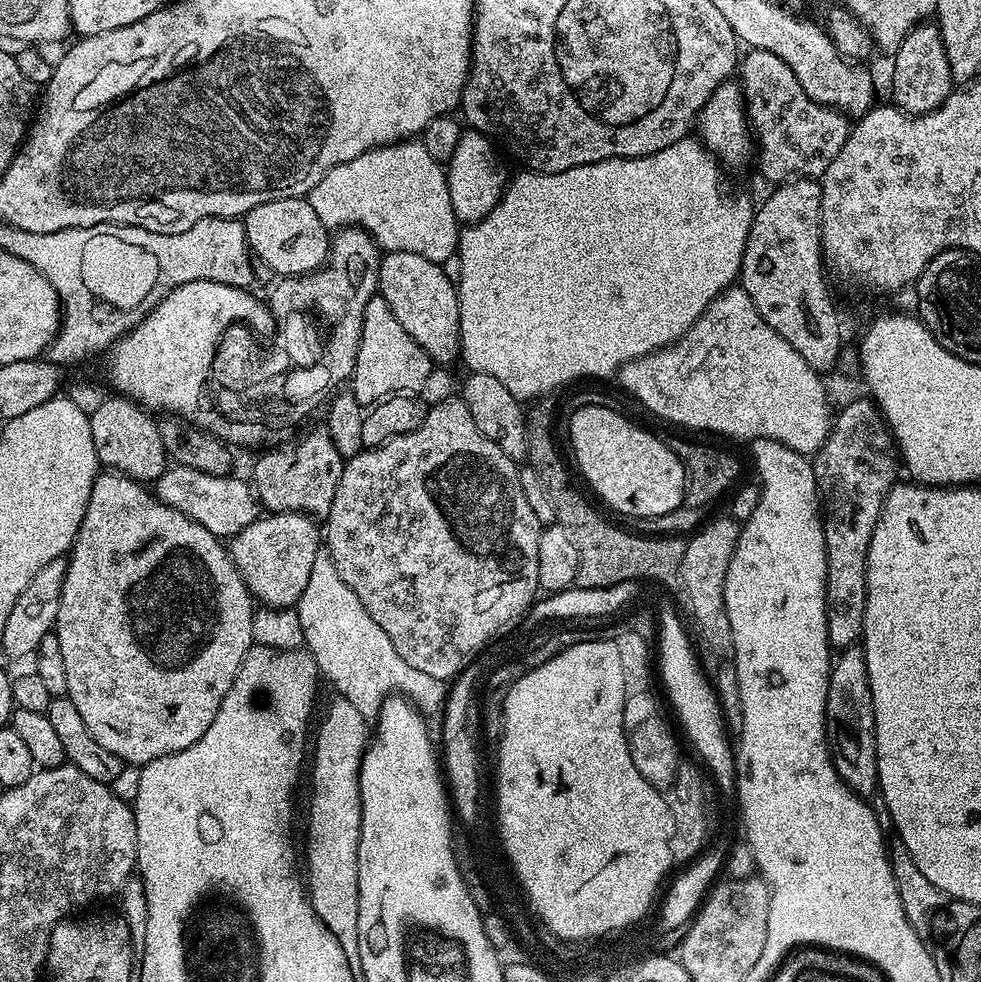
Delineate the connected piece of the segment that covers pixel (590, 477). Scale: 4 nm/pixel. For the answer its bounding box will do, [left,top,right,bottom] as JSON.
[568,404,686,518]

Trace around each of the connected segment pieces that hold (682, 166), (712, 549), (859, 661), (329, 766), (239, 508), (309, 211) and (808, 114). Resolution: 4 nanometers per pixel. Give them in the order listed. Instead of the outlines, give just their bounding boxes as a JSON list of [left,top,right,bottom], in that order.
[[458,138,754,402],[678,514,741,658],[824,646,878,798],[312,698,370,960],[154,464,262,538],[242,196,330,277],[738,48,850,186]]

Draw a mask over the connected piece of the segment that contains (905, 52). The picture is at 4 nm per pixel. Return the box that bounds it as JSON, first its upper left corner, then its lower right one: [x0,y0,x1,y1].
[891,22,954,116]

